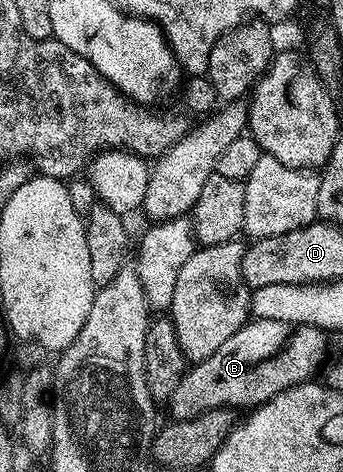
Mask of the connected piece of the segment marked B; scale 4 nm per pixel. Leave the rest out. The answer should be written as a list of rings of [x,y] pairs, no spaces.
[[[254,318],[248,320],[224,344],[220,344],[217,352],[212,352],[208,360],[193,363],[183,373],[182,378],[174,385],[174,391],[168,403],[170,418],[175,422],[192,420],[212,409],[226,407],[239,408],[238,406],[263,406],[272,396],[284,392],[288,388],[298,386],[301,382],[309,382],[314,374],[323,369],[326,358],[327,335],[317,326],[295,326],[292,322],[280,322],[267,318]]]

